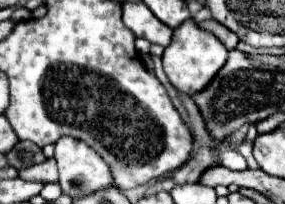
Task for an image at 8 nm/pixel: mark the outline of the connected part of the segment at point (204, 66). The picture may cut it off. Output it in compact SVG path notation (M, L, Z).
M193 20L183 22L177 30L173 30L173 40L163 54L163 68L169 82L187 96L205 90L217 76L217 72L225 66L225 62L227 62L227 48L211 32L201 30Z

